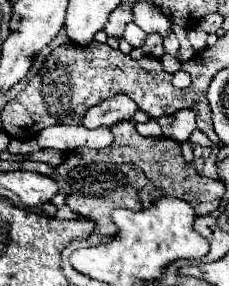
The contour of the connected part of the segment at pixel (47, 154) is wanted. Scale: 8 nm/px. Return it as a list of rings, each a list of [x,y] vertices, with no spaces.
[[[43,149],[43,151],[39,151],[39,153],[31,153],[29,159],[31,159],[31,161],[47,163],[47,165],[51,165],[51,167],[57,167],[57,165],[61,165],[61,163],[65,161],[65,155],[63,155],[61,151],[57,151],[57,149]]]

